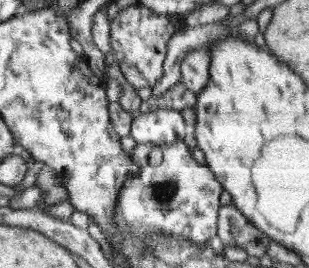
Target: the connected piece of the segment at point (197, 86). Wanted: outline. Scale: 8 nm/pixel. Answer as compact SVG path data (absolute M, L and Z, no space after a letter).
M204 49L189 51L181 67L182 82L194 93L200 94L210 82L212 56Z

